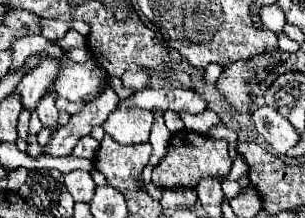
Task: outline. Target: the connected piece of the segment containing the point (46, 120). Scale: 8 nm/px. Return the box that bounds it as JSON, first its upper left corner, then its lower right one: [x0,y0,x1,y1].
[37,90,59,128]

